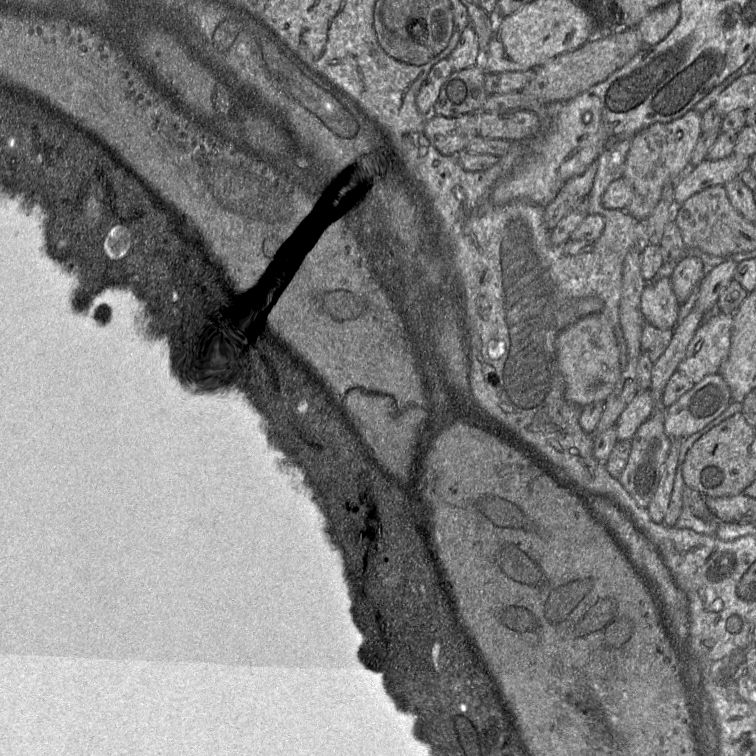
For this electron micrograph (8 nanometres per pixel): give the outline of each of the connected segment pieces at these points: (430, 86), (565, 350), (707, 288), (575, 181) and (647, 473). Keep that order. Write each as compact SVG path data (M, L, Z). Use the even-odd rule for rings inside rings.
M443 59L432 67L416 96L416 105L421 114L425 116L433 114L441 87L453 72L449 59Z
M600 312L580 318L558 334L555 347L566 384L566 399L581 407L596 401L605 402L621 375L619 346L608 319Z
M726 260L716 267L708 269L699 284L699 297L694 307L706 312L715 305L722 291L733 279L737 264L733 260Z
M597 160L582 174L568 180L556 198L544 208L544 222L552 231L583 199L588 198L597 171Z
M657 408L637 429L631 439L631 452L627 465L618 478L629 494L646 508L657 490L663 465L672 447L673 439L665 431L665 409L667 408Z

